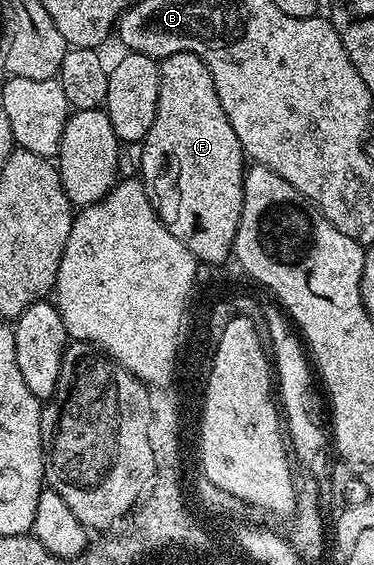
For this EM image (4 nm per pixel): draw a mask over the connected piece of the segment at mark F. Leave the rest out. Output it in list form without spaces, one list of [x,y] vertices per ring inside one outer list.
[[[176,53],[164,58],[159,65],[159,103],[155,111],[155,123],[140,142],[141,173],[139,179],[145,184],[145,194],[151,199],[159,219],[191,251],[198,262],[221,265],[230,260],[233,240],[243,211],[243,187],[247,158],[241,150],[239,135],[219,103],[211,71],[193,53]]]

